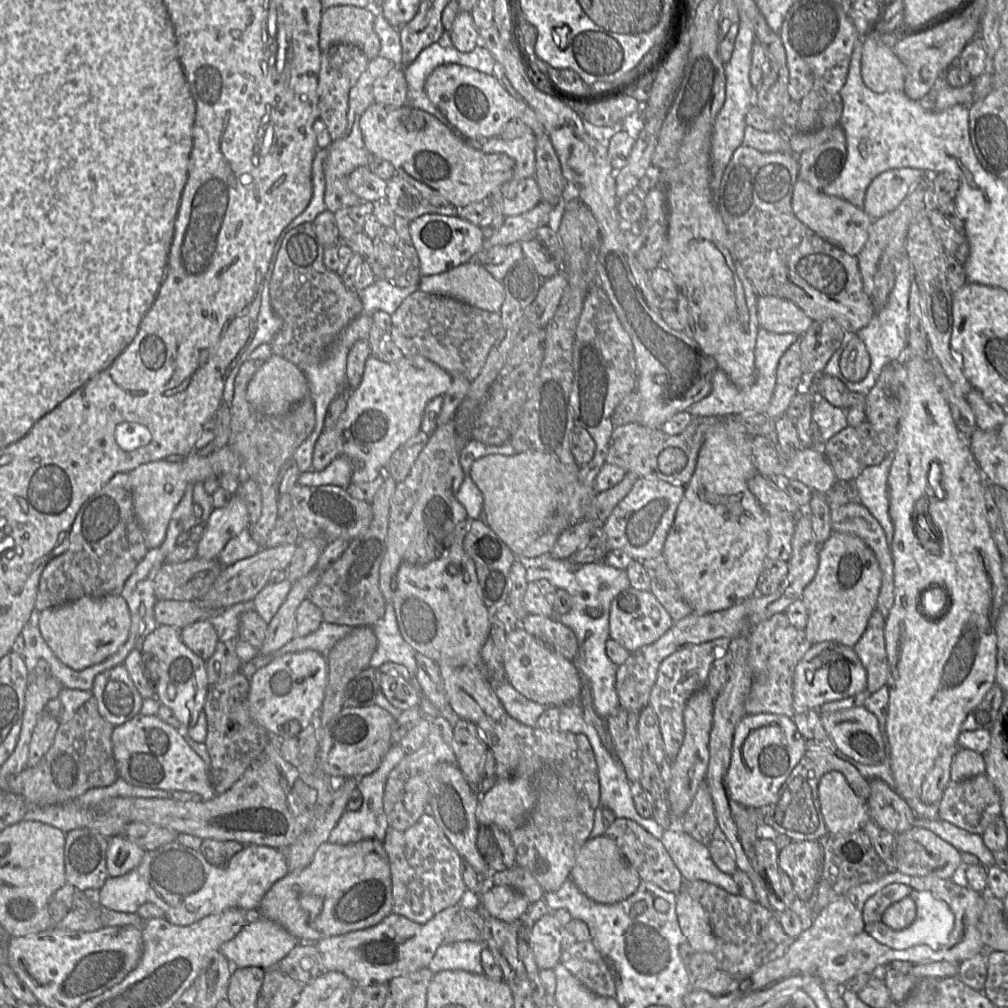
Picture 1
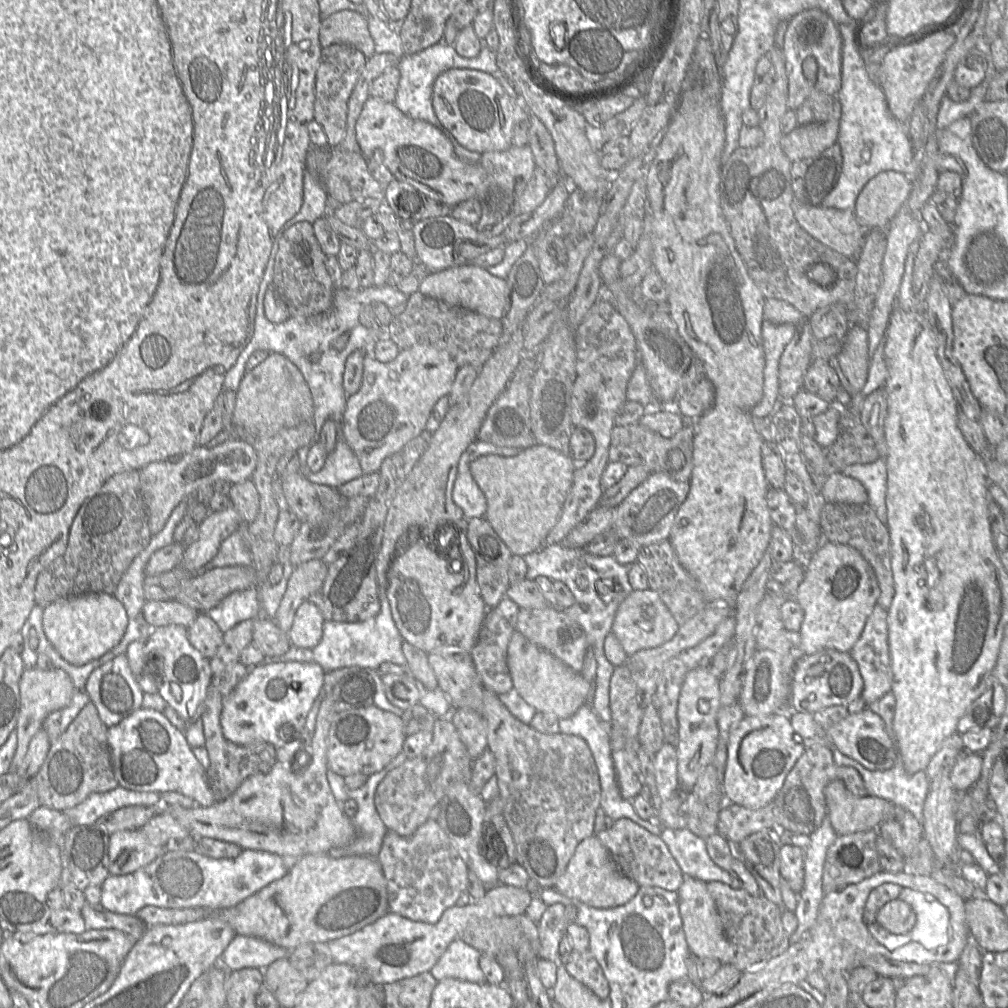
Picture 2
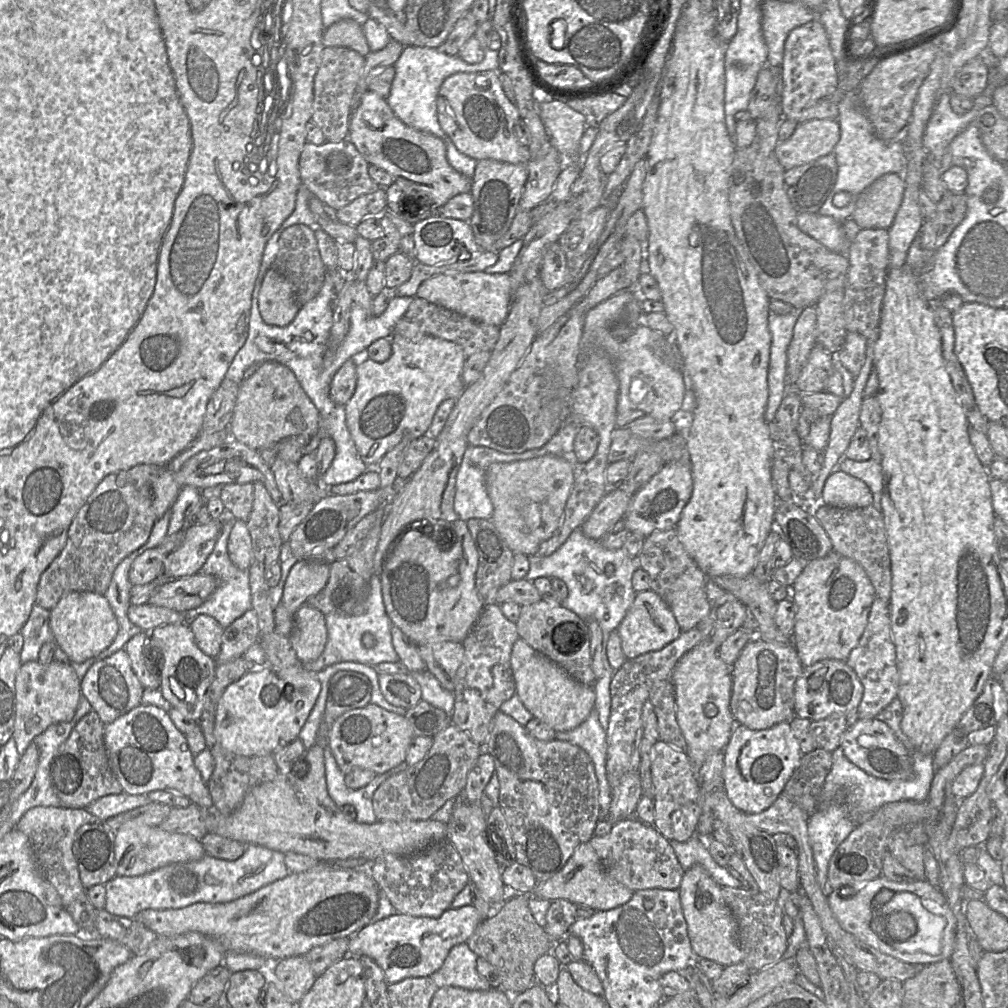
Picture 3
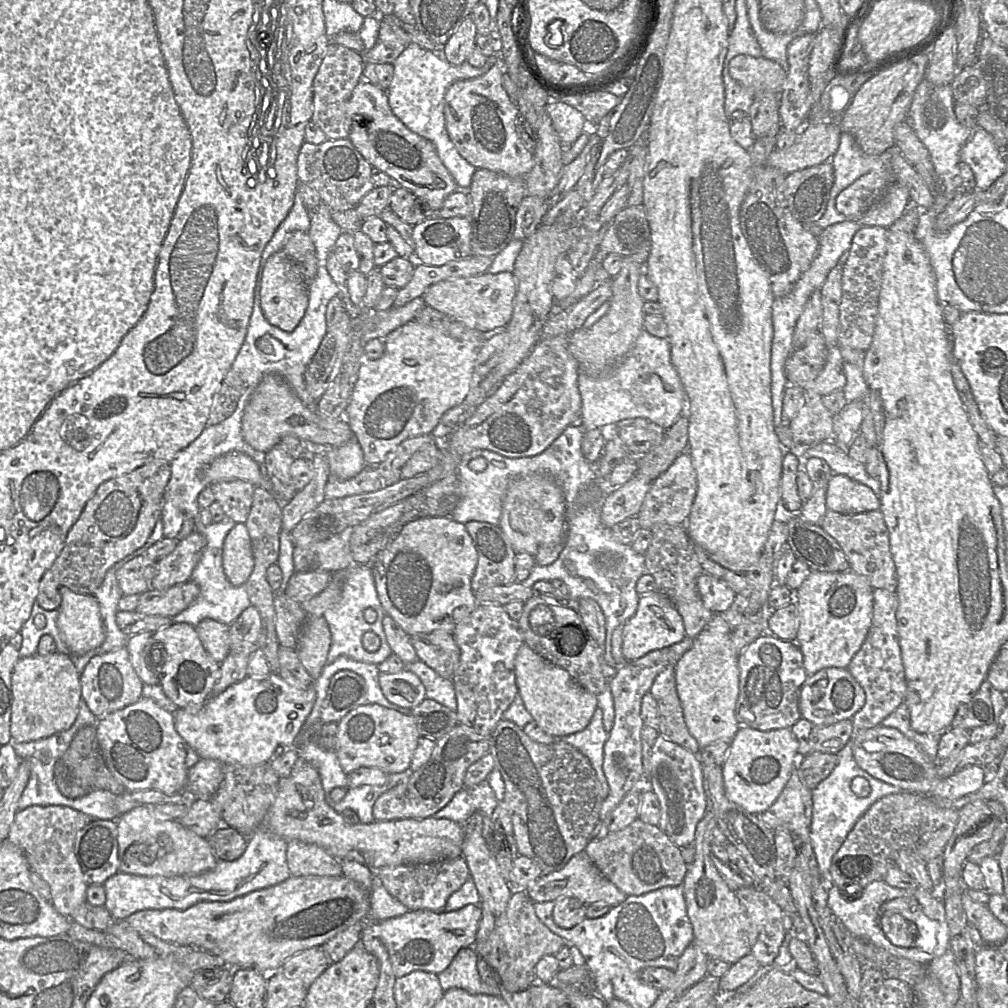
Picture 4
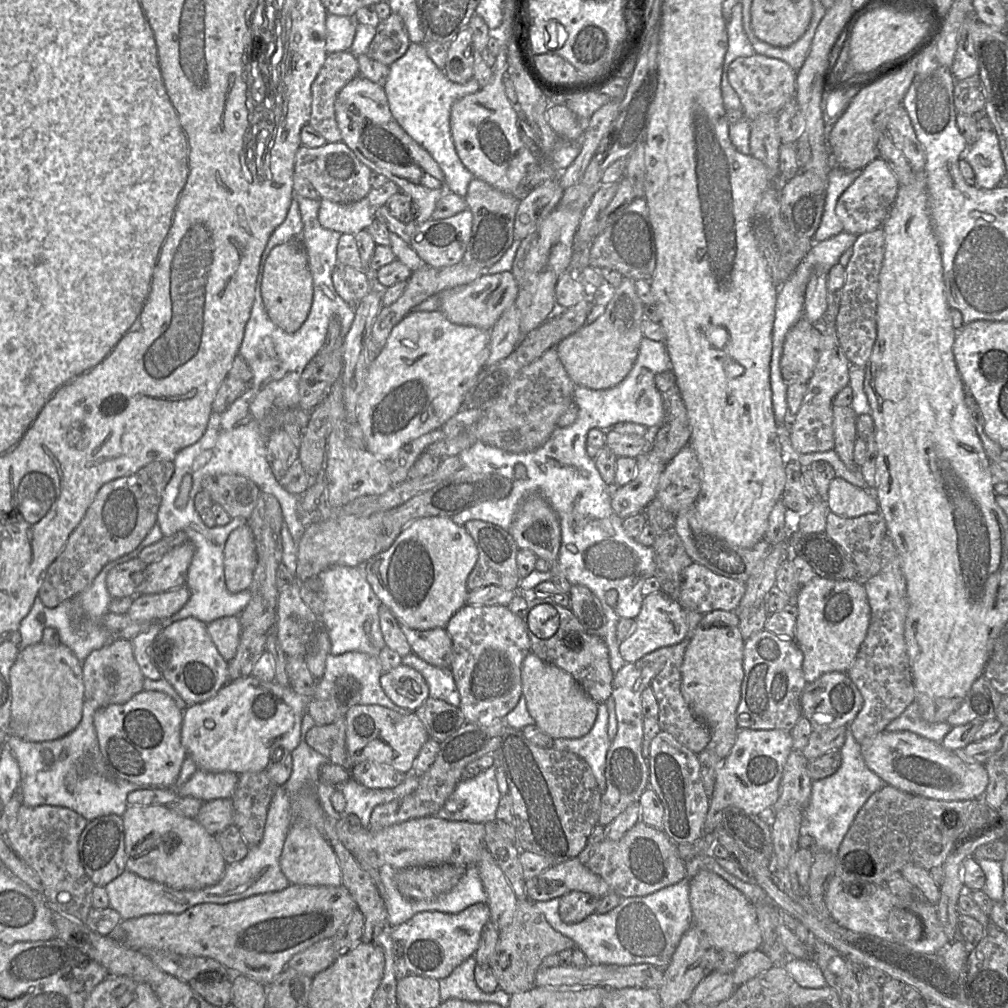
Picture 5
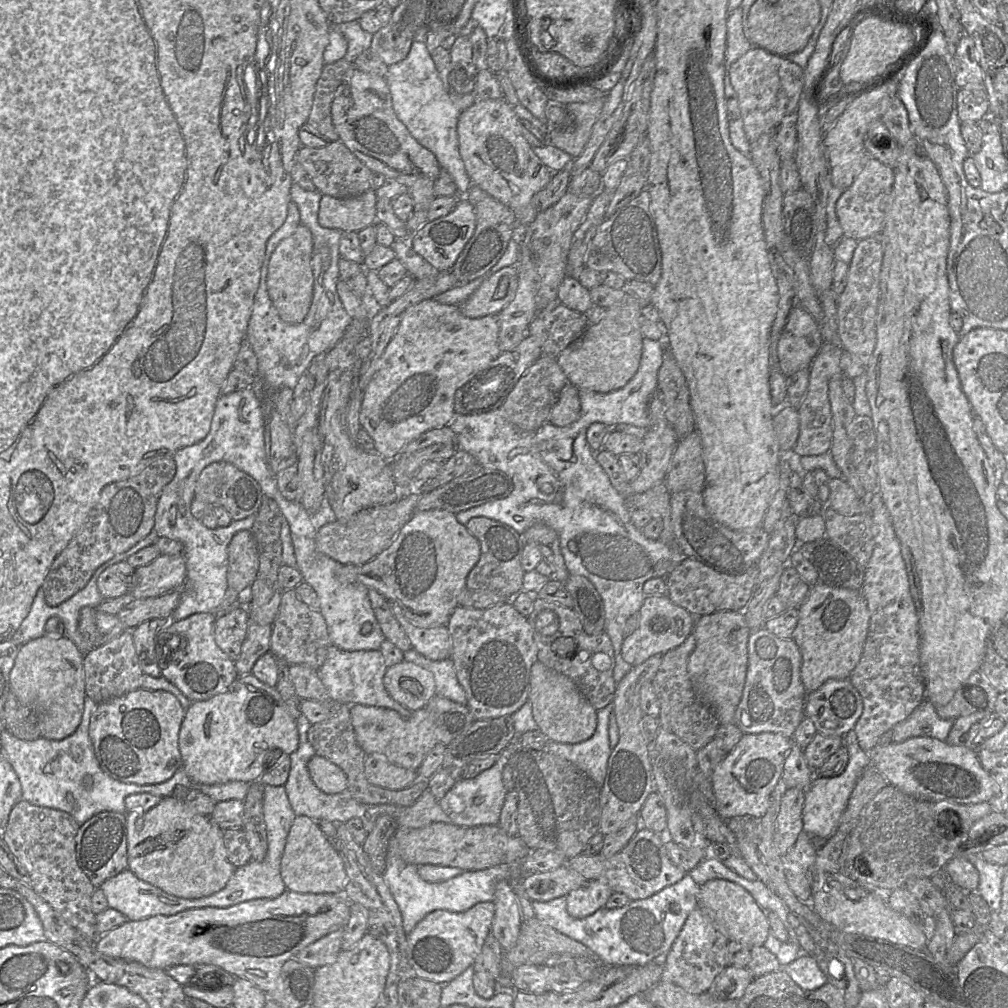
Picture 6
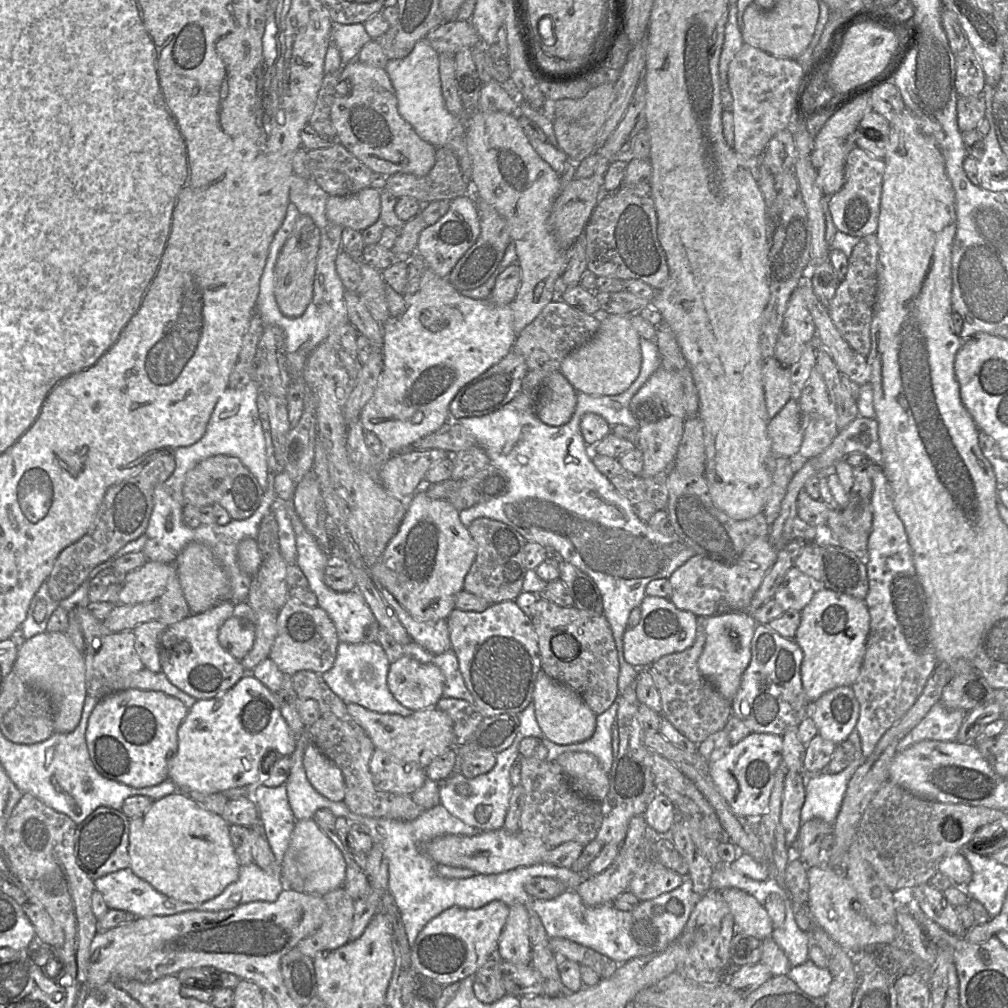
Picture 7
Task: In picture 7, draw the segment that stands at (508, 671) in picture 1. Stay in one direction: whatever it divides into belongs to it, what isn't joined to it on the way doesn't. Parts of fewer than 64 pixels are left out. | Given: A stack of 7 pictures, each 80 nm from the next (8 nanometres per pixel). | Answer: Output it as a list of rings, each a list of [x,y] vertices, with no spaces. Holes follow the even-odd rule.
[[[541,670],[536,678],[532,703],[543,736],[558,745],[583,742],[592,737],[597,715],[583,698],[569,686],[559,683]]]

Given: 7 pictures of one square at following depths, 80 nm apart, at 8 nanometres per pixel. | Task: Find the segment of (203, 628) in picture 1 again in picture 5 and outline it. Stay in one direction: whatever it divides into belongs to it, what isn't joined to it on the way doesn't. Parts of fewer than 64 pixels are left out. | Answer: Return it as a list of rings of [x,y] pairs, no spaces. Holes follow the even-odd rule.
[[[229,616],[217,619],[207,624],[208,633],[219,654],[229,662],[237,651],[242,627],[239,616]]]

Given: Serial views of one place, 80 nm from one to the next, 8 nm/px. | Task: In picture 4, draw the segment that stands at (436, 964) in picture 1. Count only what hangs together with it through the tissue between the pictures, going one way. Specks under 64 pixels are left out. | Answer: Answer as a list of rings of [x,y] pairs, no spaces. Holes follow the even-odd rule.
[[[473,947],[460,949],[450,965],[437,975],[442,990],[445,992],[451,988],[460,988],[472,994],[501,996],[510,1002],[511,994],[501,986],[490,986],[482,981],[477,971],[478,959]]]

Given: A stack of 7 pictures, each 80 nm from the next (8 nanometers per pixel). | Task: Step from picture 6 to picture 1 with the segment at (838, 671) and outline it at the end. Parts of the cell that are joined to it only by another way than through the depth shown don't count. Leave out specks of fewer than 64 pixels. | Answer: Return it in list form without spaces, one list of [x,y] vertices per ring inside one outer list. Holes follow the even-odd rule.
[[[832,533],[828,540],[819,546],[817,572],[813,580],[804,588],[801,596],[801,601],[807,611],[807,624],[804,632],[808,641],[811,644],[830,641],[853,648],[864,633],[876,609],[881,582],[882,572],[879,563],[865,543],[854,535]]]

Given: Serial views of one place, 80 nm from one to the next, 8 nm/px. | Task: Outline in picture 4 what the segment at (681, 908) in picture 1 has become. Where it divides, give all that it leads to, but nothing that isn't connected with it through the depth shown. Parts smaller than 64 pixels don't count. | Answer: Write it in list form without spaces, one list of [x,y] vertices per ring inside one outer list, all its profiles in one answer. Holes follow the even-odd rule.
[[[707,810],[696,826],[693,843],[695,856],[687,867],[683,880],[683,894],[696,945],[709,958],[734,964],[750,953],[749,919],[745,908],[727,886],[710,858],[711,834],[715,826],[717,824],[714,814]]]

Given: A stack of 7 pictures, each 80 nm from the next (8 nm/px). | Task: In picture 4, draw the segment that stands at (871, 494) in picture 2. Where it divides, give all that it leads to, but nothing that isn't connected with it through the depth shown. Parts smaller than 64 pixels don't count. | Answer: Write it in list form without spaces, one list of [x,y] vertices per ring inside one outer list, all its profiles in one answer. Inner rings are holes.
[[[825,441],[798,451],[799,464],[805,464],[811,457],[825,460],[834,474],[845,475],[868,486],[879,497],[879,479],[870,476],[863,463],[851,459],[846,453],[846,448],[838,447],[833,441]]]

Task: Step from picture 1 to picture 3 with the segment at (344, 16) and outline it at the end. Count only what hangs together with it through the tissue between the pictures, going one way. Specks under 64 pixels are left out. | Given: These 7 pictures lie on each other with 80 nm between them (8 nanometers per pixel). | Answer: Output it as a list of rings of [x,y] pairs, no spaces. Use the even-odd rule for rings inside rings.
[[[342,19],[324,30],[324,47],[347,47],[366,57],[371,51],[364,35],[362,25],[352,19]]]

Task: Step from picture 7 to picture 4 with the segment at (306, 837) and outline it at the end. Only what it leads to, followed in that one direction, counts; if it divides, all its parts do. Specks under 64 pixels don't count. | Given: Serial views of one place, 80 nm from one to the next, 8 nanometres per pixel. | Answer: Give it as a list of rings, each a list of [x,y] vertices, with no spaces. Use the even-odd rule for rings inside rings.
[[[287,841],[286,861],[292,876],[342,875],[340,861],[315,844]]]

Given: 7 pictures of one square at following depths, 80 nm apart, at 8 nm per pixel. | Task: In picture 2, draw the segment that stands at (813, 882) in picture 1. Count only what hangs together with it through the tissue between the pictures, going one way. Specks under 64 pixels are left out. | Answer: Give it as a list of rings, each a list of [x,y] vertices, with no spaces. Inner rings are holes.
[[[780,845],[780,877],[792,891],[799,894],[804,885],[804,848],[796,845]]]

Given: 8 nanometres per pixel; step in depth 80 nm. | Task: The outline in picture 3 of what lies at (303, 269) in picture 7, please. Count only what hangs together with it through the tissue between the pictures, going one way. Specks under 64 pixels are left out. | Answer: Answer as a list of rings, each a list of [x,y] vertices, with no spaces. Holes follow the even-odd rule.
[[[276,266],[271,267],[263,279],[258,306],[265,322],[279,327],[288,326],[301,308],[292,283]]]

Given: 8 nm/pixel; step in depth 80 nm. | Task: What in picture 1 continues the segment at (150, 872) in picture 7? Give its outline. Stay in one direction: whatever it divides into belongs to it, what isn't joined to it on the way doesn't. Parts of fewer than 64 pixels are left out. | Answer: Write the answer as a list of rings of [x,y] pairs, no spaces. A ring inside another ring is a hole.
[[[123,835],[108,839],[106,866],[110,877],[123,876],[136,868],[142,861],[146,851]]]

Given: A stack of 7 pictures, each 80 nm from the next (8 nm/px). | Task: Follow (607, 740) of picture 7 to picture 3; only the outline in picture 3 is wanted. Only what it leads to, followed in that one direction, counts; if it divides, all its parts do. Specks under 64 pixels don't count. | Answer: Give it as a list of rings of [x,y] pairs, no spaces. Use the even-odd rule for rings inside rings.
[[[594,708],[576,728],[569,731],[556,732],[556,739],[570,742],[582,748],[591,758],[599,784],[599,804],[603,812],[608,812],[612,801],[612,788],[606,775],[607,741],[606,730],[599,721]]]

